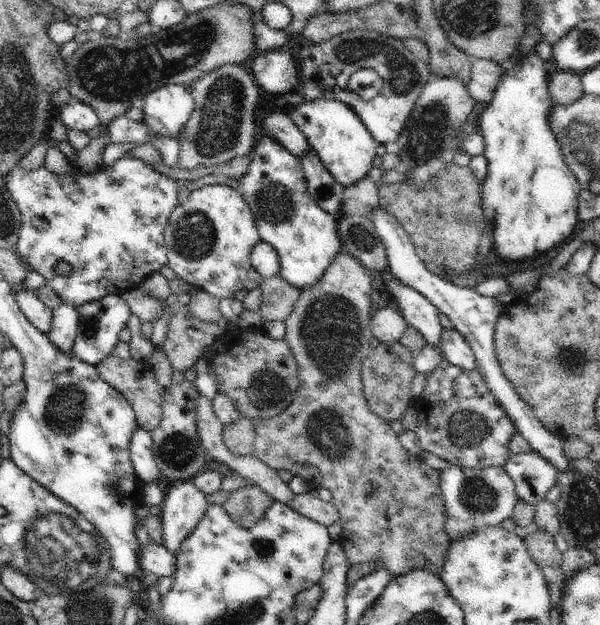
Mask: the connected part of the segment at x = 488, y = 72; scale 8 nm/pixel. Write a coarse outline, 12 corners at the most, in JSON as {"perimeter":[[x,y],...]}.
{"perimeter":[[487,59],[472,64],[468,91],[489,104],[505,66]]}

